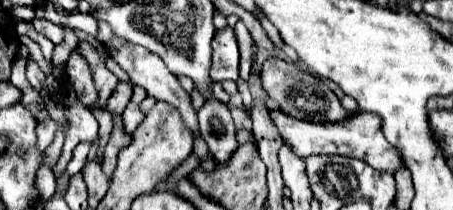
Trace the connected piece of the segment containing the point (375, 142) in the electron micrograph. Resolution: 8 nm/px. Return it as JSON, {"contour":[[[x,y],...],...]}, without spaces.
{"contour":[[[270,111],[270,117],[272,123],[278,127],[284,145],[288,145],[300,159],[308,159],[312,155],[346,155],[362,159],[378,171],[390,171],[390,173],[394,173],[402,165],[398,151],[386,141],[382,133],[380,117],[374,113],[356,113],[338,123],[300,121],[290,115],[284,115],[282,111]]]}

